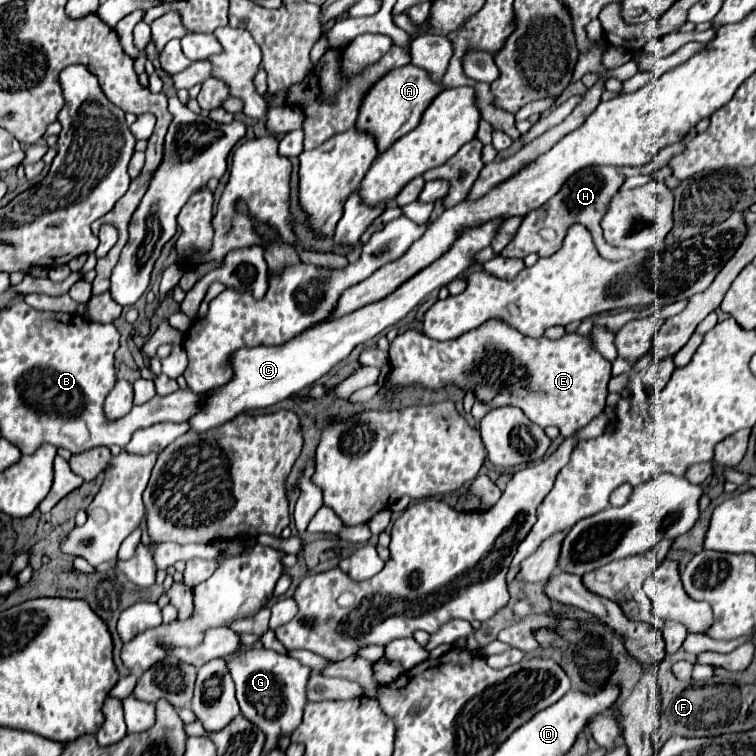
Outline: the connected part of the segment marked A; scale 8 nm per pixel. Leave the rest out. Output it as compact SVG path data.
M413 64L393 68L385 76L381 76L361 98L359 114L355 128L363 134L369 134L375 138L379 154L385 152L395 140L411 132L419 120L425 108L431 104L431 100L441 92L441 84L429 80L429 74L423 68L417 68Z

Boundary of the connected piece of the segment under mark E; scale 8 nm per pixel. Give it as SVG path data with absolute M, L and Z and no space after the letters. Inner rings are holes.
M491 318L483 322L479 328L445 342L433 340L415 328L405 330L397 334L397 338L391 342L389 364L391 364L391 374L387 376L387 382L385 382L389 388L393 386L405 388L405 386L419 384L419 386L431 386L431 390L439 390L453 384L461 390L473 392L479 402L491 408L517 406L541 428L557 426L563 438L587 426L599 412L603 412L605 398L607 398L607 382L611 380L611 362L605 360L591 346L591 340L587 336L567 334L559 340L549 340L547 336L531 338L521 334L501 318Z

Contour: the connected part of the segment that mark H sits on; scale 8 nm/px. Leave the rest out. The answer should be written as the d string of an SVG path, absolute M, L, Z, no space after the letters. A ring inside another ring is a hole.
M593 166L593 168L583 168L581 172L573 174L565 182L565 188L561 188L561 192L557 192L557 196L553 196L541 208L529 212L523 218L523 224L519 226L515 238L503 248L501 256L505 256L505 258L525 258L531 252L535 252L539 256L551 256L561 246L561 240L565 238L565 228L569 228L569 224L573 224L573 222L581 222L591 230L593 242L597 244L597 250L599 250L601 256L605 256L607 260L629 258L633 252L607 244L605 238L603 238L601 226L599 226L601 216L605 214L605 208L607 208L609 200L619 190L623 180L625 180L625 174L617 166Z

